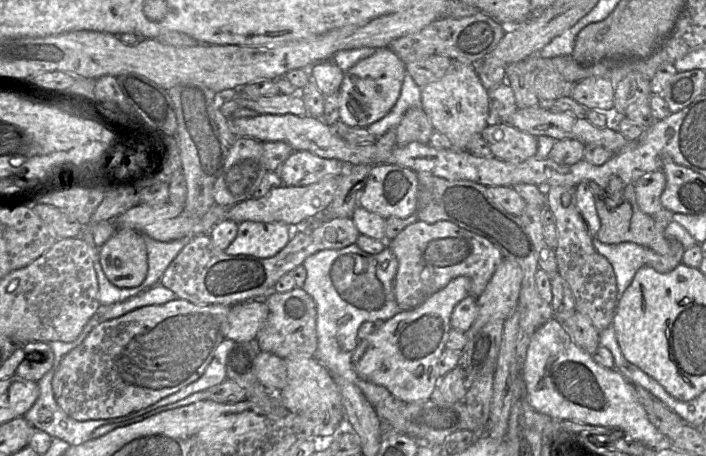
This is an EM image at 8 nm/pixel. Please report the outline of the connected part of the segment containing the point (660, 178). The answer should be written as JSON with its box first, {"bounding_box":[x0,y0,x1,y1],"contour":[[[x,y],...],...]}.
{"bounding_box":[635,171,666,216],"contour":[[[662,171],[646,173],[635,181],[636,201],[642,212],[652,216],[664,209],[661,195],[665,185],[666,178]]]}

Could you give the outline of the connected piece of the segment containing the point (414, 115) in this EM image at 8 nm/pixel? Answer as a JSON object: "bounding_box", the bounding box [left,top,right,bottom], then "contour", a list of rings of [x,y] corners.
{"bounding_box":[397,107,434,146],"contour":[[[422,107],[410,108],[403,116],[397,130],[397,146],[411,142],[429,144],[434,129]]]}

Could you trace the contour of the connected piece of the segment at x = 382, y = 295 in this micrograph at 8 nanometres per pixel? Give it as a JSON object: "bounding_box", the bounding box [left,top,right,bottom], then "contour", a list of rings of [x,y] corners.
{"bounding_box":[302,243,400,406],"contour":[[[355,243],[341,249],[327,249],[307,257],[302,266],[307,277],[302,286],[314,300],[317,309],[317,350],[314,357],[331,373],[356,385],[375,406],[391,393],[387,388],[363,380],[352,365],[352,355],[359,339],[358,330],[364,322],[387,321],[400,309],[394,295],[394,279],[398,261],[387,246],[378,254],[369,254]]]}

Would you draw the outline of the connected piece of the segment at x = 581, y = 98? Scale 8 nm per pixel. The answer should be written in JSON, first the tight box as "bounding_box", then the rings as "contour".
{"bounding_box":[568,77,614,110],"contour":[[[589,77],[571,84],[568,94],[587,109],[610,110],[614,107],[612,81],[602,77]]]}

